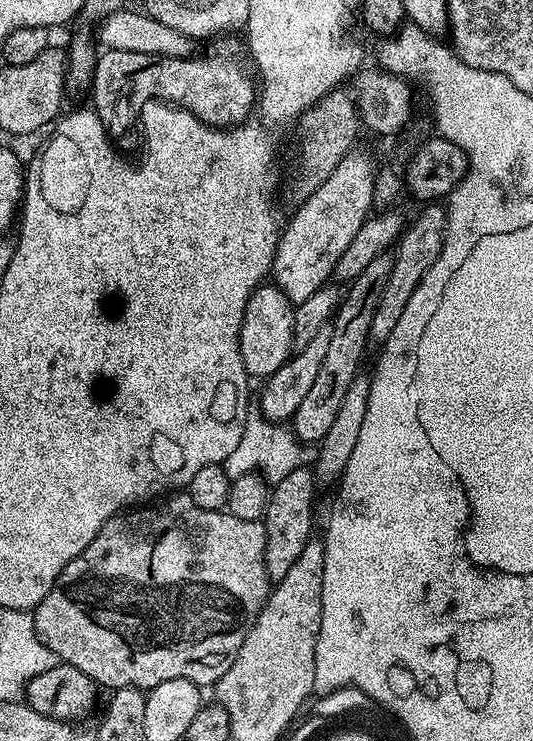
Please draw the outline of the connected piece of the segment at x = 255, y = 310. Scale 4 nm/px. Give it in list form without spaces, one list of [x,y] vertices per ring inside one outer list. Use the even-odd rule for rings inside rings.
[[[265,282],[252,291],[250,302],[246,302],[246,314],[242,318],[240,331],[242,366],[246,366],[249,377],[267,378],[292,356],[295,313],[292,300],[275,283]]]

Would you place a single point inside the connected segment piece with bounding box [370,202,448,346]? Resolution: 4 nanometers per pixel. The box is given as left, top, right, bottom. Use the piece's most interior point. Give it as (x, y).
(421, 241)

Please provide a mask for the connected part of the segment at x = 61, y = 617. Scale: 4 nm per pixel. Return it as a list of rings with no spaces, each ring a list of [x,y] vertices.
[[[172,494],[159,502],[140,506],[108,519],[106,526],[98,530],[94,542],[90,542],[90,546],[86,546],[86,550],[82,550],[82,554],[78,554],[78,558],[71,560],[66,570],[58,574],[50,594],[46,594],[46,598],[42,598],[42,602],[32,612],[32,621],[42,646],[50,649],[59,663],[74,666],[74,670],[82,670],[82,674],[90,677],[101,689],[147,690],[158,686],[158,682],[170,682],[174,678],[186,678],[201,686],[212,686],[222,678],[222,674],[226,674],[226,670],[230,670],[231,659],[242,646],[242,642],[246,642],[246,634],[250,626],[254,626],[264,603],[268,601],[269,591],[270,581],[266,574],[266,530],[263,519],[234,518],[226,510],[211,512],[195,504],[187,494]]]

